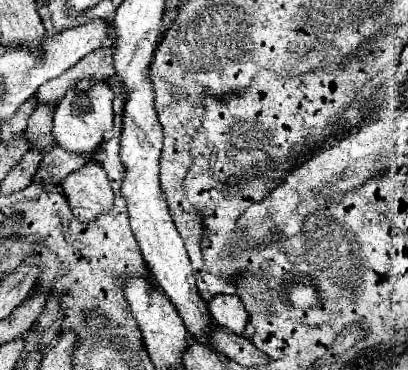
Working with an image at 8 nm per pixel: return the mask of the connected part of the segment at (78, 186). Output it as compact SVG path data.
M90 160L80 170L68 174L60 186L70 202L74 216L80 222L92 222L98 218L98 214L110 210L112 206L114 194L110 182L96 160Z

